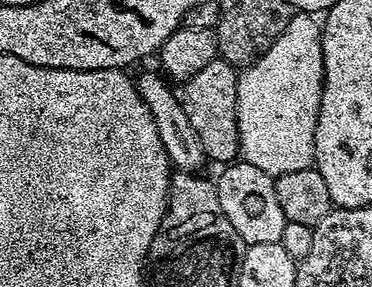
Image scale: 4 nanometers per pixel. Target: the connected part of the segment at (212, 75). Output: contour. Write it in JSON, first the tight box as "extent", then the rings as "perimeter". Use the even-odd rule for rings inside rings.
{"extent":[178,58,240,165],"perimeter":[[[216,58],[194,73],[183,83],[178,91],[182,109],[186,109],[186,117],[190,121],[194,133],[198,133],[198,141],[202,141],[205,160],[212,159],[219,165],[227,165],[240,155],[240,134],[238,133],[238,71],[231,63]]]}

